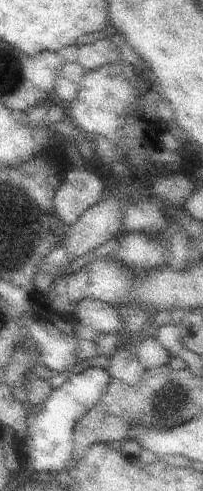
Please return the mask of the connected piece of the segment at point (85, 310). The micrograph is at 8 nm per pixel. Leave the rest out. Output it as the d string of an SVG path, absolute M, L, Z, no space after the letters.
M83 299L77 307L79 321L85 321L93 329L105 333L119 333L125 327L125 321L115 306L95 299Z

